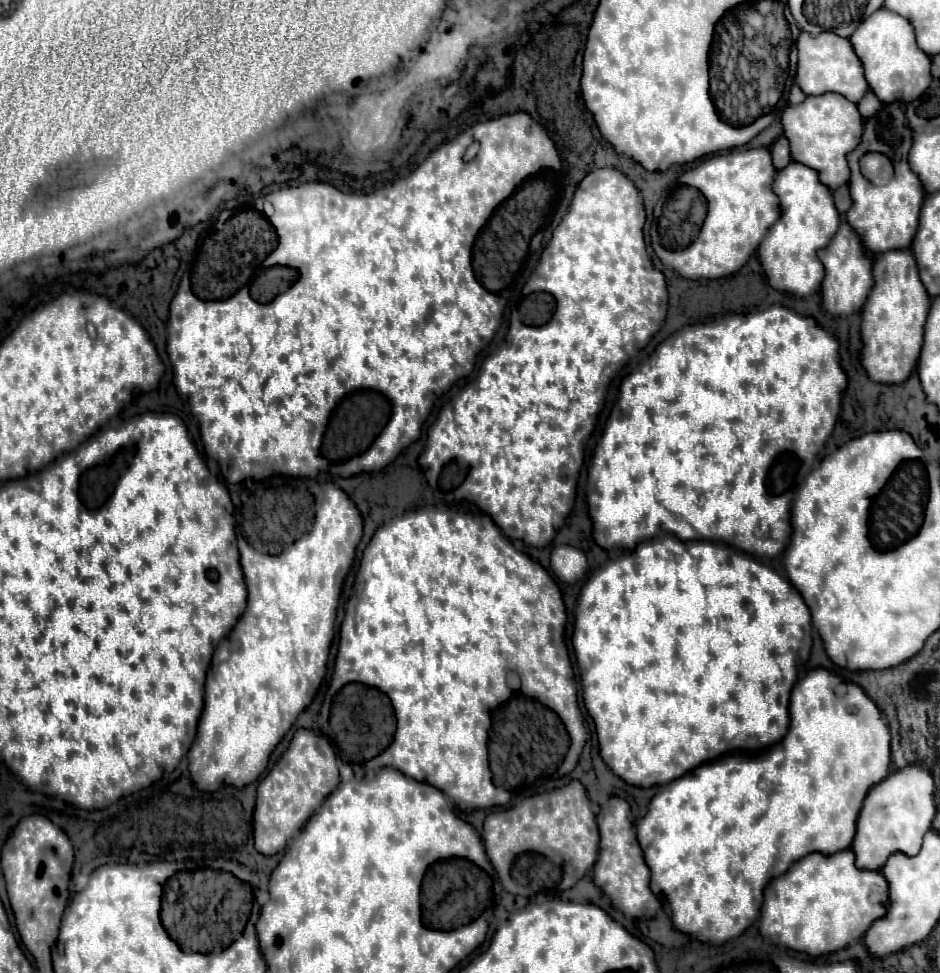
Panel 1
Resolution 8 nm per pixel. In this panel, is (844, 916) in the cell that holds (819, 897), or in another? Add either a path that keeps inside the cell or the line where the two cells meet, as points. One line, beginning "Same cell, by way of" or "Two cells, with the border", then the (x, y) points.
Same cell, by way of (837, 901)

